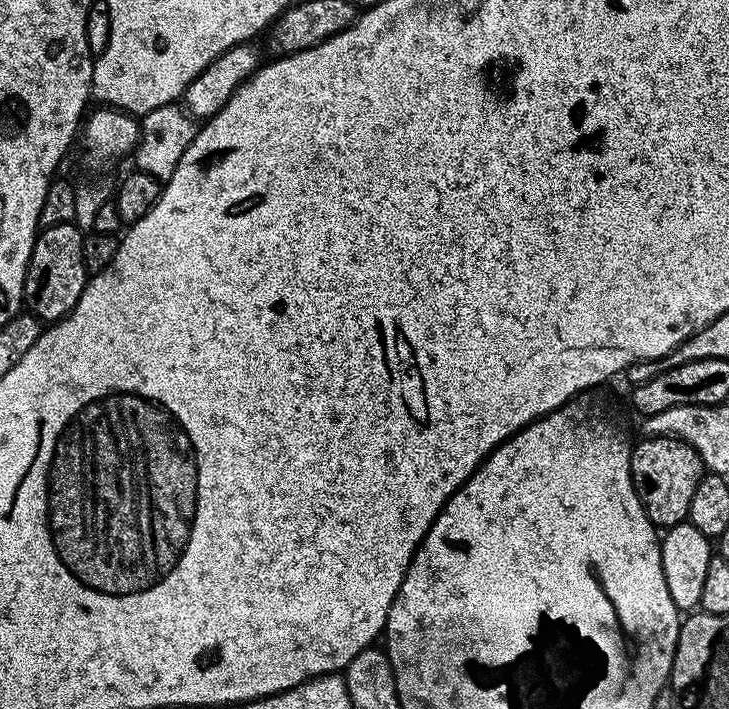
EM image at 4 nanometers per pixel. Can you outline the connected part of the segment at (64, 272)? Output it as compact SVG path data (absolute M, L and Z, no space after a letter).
M72 222L52 224L49 228L44 226L37 231L24 279L24 304L27 311L37 320L62 320L74 310L78 298L82 298L84 288L90 279L90 273L82 262L84 238L85 233Z

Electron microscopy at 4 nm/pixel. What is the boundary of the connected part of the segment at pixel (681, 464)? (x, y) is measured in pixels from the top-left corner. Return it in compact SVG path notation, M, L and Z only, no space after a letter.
M650 436L632 449L632 484L644 504L650 522L667 530L688 519L690 498L702 475L700 456L684 440L674 436Z

